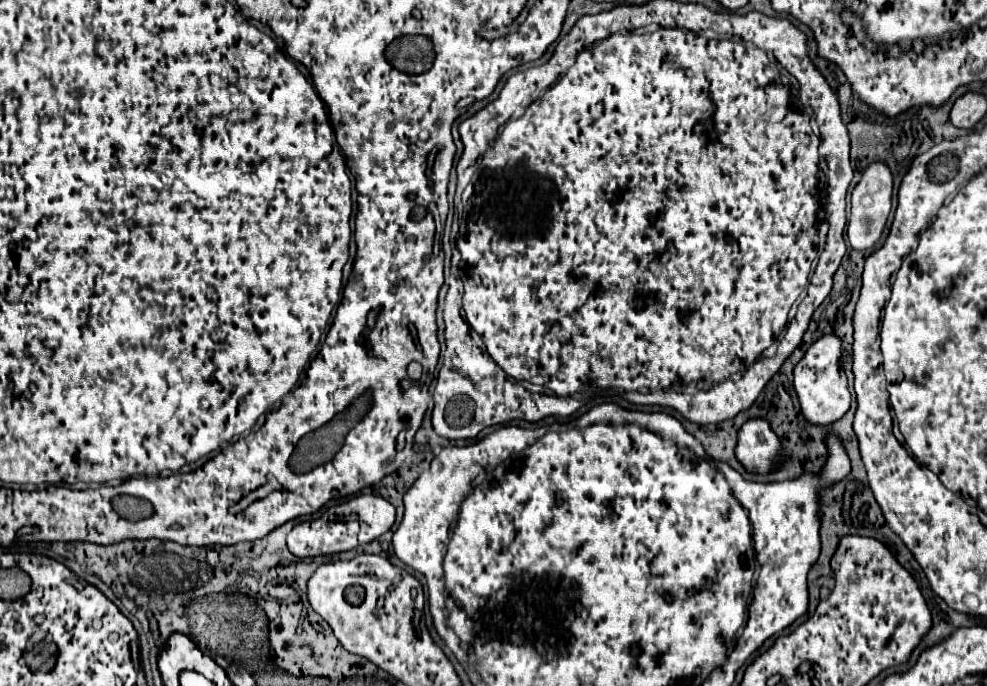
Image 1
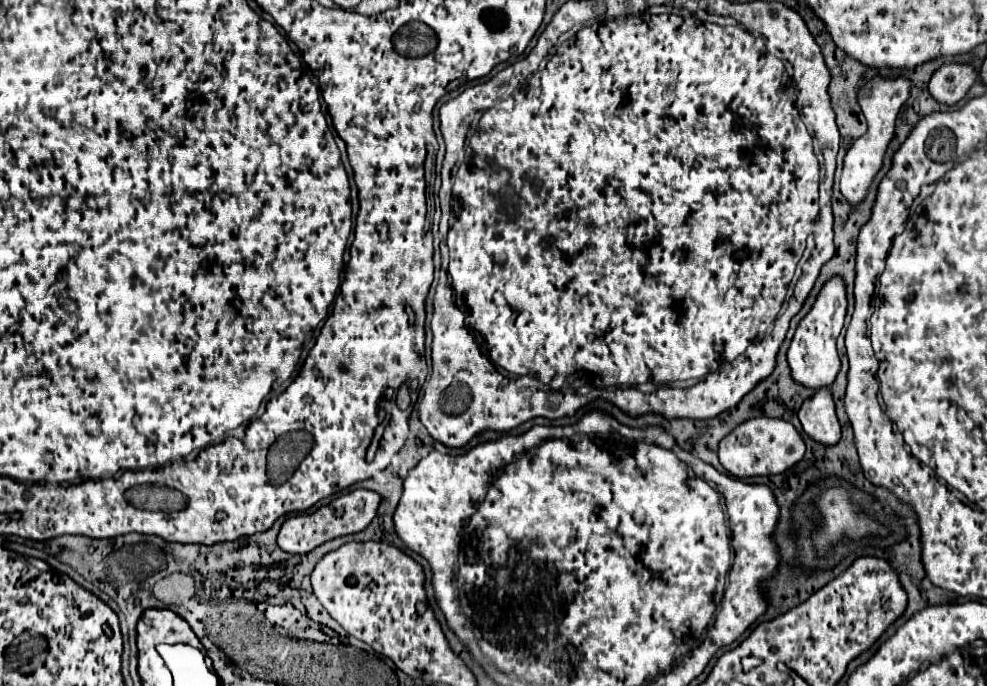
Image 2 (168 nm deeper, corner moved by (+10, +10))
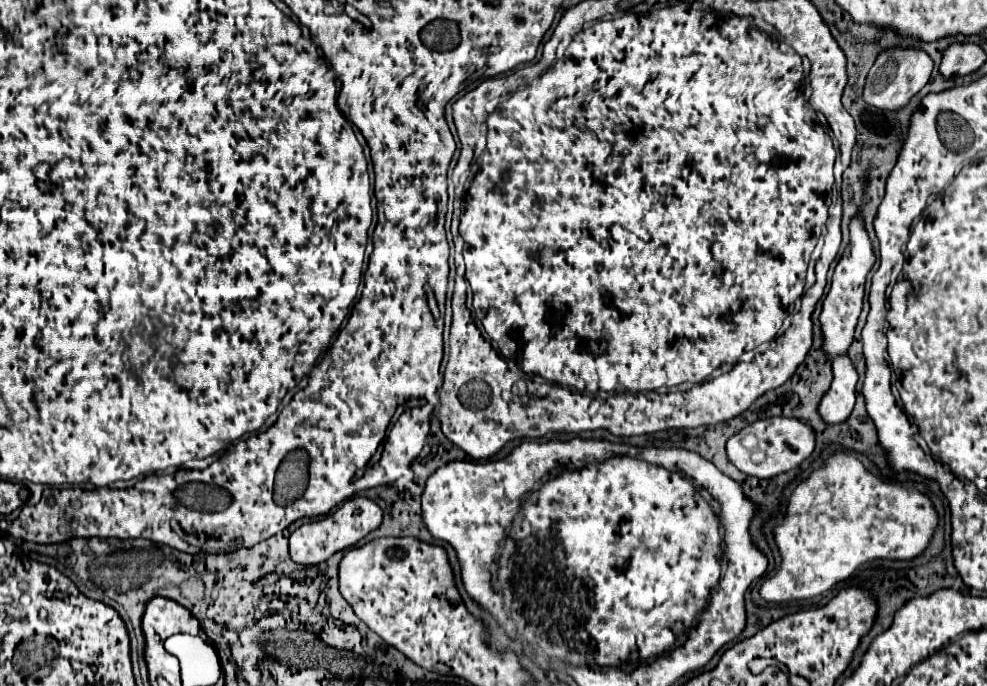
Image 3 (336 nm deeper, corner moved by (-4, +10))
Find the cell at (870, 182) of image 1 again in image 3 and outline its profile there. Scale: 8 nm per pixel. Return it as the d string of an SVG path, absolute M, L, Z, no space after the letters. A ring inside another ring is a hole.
M916 49L882 51L868 73L862 99L872 107L898 111L906 107L910 99L930 81L930 73L932 73L932 59L924 51L916 51Z

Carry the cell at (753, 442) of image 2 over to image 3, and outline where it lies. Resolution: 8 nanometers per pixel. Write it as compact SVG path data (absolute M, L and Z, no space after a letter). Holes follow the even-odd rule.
M770 417L764 421L756 421L754 425L744 427L738 435L728 439L728 459L746 475L752 477L760 477L760 479L770 479L776 477L780 473L786 473L794 467L798 467L804 459L808 459L812 455L816 447L816 433L814 429L810 429L810 425L806 425L800 419L790 419L790 417ZM748 435L754 435L758 439L758 443L750 443L750 439L746 439Z

